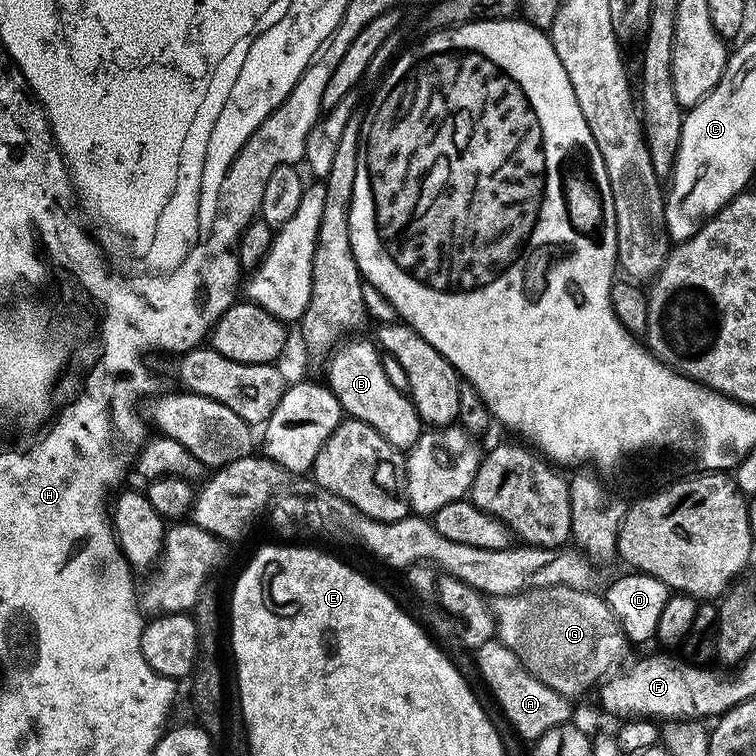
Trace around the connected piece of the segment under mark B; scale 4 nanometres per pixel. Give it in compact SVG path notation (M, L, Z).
M356 338L345 339L326 360L328 389L334 394L334 398L338 398L341 409L351 419L366 422L366 426L378 430L378 434L382 434L382 438L386 438L390 446L401 450L412 449L426 425L411 396L407 391L397 390L390 378L386 378L381 349L371 339L352 339Z

